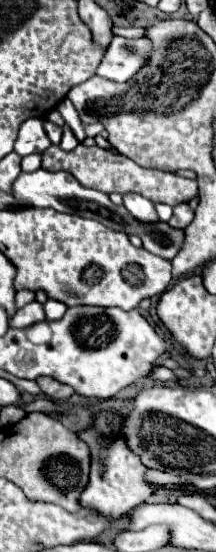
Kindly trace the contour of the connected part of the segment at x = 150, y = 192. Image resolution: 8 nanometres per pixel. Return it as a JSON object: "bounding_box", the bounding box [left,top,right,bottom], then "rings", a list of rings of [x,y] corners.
{"bounding_box":[42,145,198,205],"rings":[[[52,145],[50,149],[46,149],[42,153],[42,167],[48,171],[68,171],[76,177],[76,181],[80,185],[84,185],[88,189],[98,189],[98,191],[108,193],[108,195],[110,193],[120,193],[120,195],[138,193],[150,201],[166,203],[166,205],[180,205],[180,201],[190,201],[198,195],[198,183],[192,179],[184,179],[184,177],[174,175],[174,173],[138,167],[132,159],[128,159],[120,153],[104,151],[100,147],[78,145],[72,151],[64,151],[64,149]]]}

